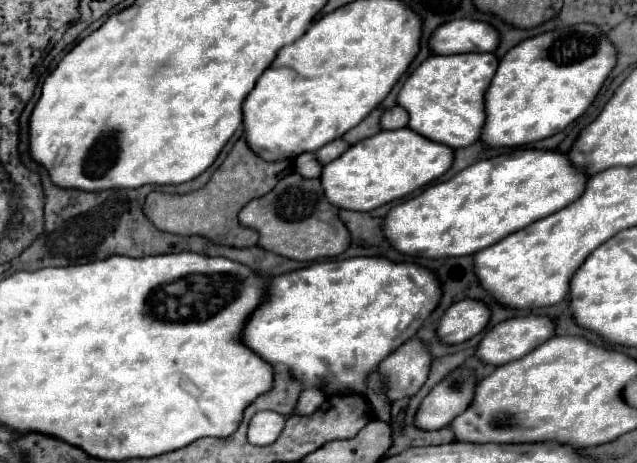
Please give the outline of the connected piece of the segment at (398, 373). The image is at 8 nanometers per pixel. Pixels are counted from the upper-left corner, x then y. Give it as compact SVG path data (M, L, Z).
M414 337L408 339L400 349L392 351L378 367L378 371L388 377L388 395L390 399L412 397L428 379L432 365L432 355L428 345Z

